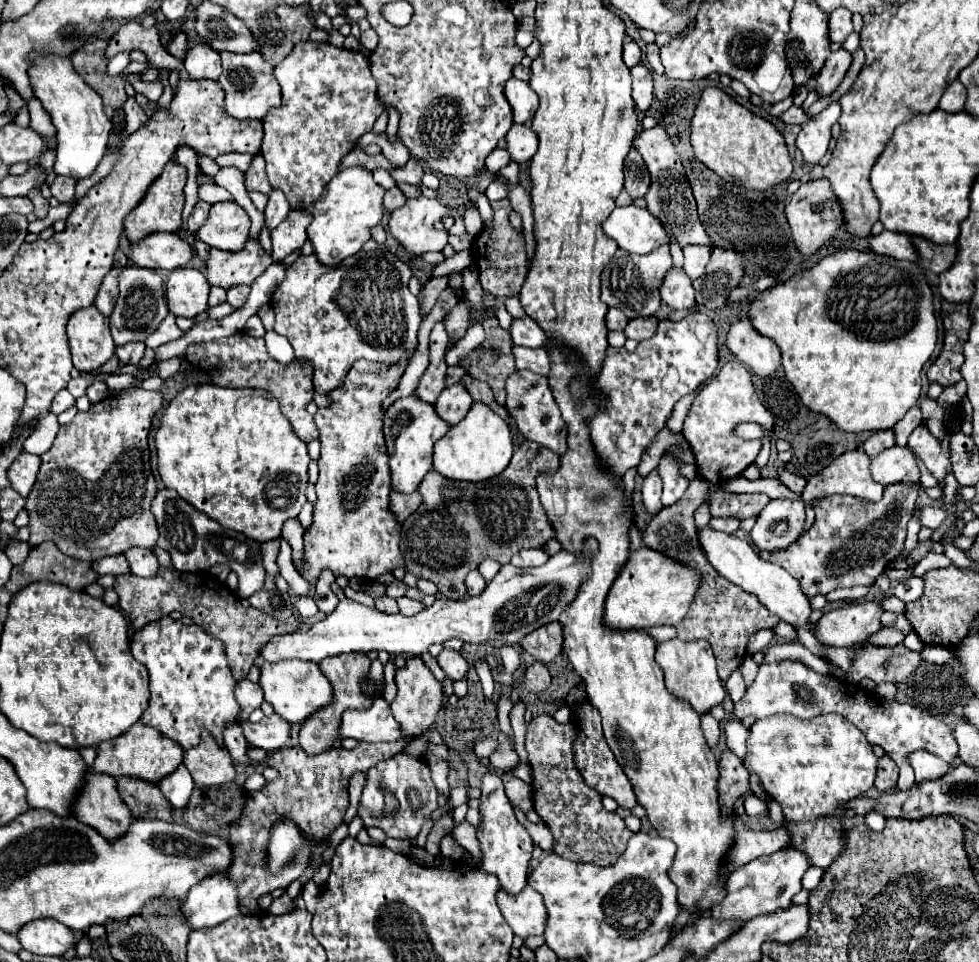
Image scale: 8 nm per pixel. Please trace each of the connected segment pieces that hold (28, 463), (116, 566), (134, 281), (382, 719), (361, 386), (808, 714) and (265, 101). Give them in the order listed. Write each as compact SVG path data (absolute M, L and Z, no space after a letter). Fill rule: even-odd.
M22 452L14 462L12 466L8 468L8 480L10 480L10 486L22 496L26 498L30 488L34 486L34 480L38 476L38 468L40 468L40 456L36 454L28 454L28 452Z
M122 554L120 556L106 556L106 558L100 558L100 560L94 560L92 568L98 574L112 574L112 576L130 572L130 566L128 566L128 562L126 562L126 558Z
M122 268L120 270L120 296L110 314L110 332L116 346L128 342L144 342L160 322L166 318L168 308L162 290L162 278L150 268Z
M378 698L368 710L346 710L338 730L338 740L354 738L358 742L392 742L398 740L400 728L390 714L386 700Z
M406 354L406 360L394 368L358 360L350 368L344 386L328 394L332 406L318 408L314 416L322 442L322 456L318 460L320 478L316 484L318 502L314 506L314 524L304 536L306 566L298 570L310 584L316 584L324 568L330 568L334 576L346 576L348 580L354 576L374 580L384 572L404 566L398 548L400 524L394 514L388 512L390 470L382 436L382 400L396 388L410 356L412 354Z
M778 662L778 664L762 664L758 670L756 680L748 686L744 698L734 704L734 718L742 720L746 716L754 716L756 720L768 718L772 714L792 714L802 720L816 718L820 714L840 714L858 726L870 744L878 744L884 752L896 762L900 768L898 790L910 790L914 786L914 772L908 762L908 756L916 750L928 750L942 760L952 764L958 756L958 744L952 730L938 718L930 716L928 712L902 704L902 702L888 702L878 698L874 692L864 690L862 686L850 686L844 680L834 676L824 676L812 672L808 666L800 662Z
M258 52L252 54L222 54L222 74L218 78L222 90L226 92L224 110L236 120L264 120L268 110L280 106L280 86L274 78L274 66L268 64Z

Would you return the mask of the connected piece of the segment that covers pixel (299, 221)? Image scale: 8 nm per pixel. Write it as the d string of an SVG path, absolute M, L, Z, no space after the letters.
M290 210L286 220L282 220L282 224L278 224L270 232L274 262L280 262L288 254L302 248L302 244L306 242L306 226L308 224L310 224L310 212L308 210L304 210L304 212Z

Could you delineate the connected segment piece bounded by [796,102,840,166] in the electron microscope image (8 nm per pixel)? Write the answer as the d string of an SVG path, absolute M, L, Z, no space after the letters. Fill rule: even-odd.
M830 102L820 114L810 118L806 124L800 126L800 134L796 138L796 146L804 154L804 162L816 166L820 158L828 150L830 142L830 130L840 118L840 104Z

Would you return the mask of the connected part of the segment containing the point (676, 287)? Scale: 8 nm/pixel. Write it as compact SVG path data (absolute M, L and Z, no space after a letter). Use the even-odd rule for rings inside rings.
M676 266L666 272L666 278L660 286L660 296L662 302L666 302L672 310L690 310L692 306L696 306L692 280L682 268Z

